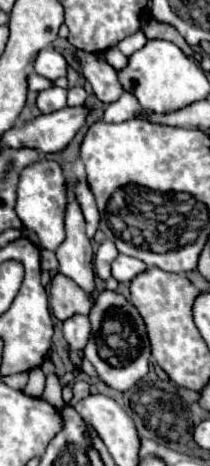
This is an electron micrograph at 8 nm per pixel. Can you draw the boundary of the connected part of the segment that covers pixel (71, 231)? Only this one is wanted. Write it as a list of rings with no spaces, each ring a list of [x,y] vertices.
[[[70,195],[64,213],[66,239],[56,249],[60,271],[76,281],[88,295],[94,289],[94,267],[92,267],[92,245],[84,233],[84,215],[74,195]]]

